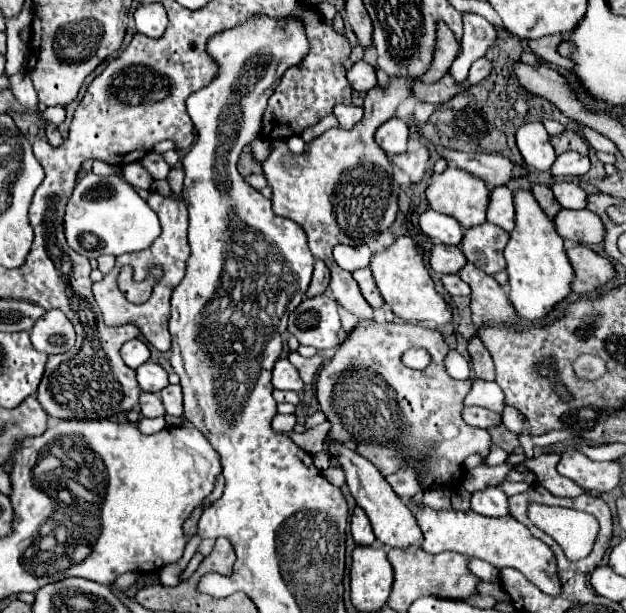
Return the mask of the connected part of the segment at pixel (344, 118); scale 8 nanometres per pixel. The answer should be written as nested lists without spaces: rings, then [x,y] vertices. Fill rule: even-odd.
[[[337,104],[337,106],[333,108],[333,114],[335,114],[335,118],[339,120],[339,126],[341,126],[341,128],[351,130],[351,128],[363,118],[363,108],[353,106],[353,104],[349,104],[349,106]]]

